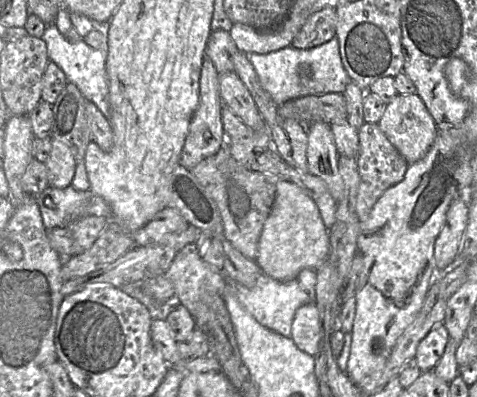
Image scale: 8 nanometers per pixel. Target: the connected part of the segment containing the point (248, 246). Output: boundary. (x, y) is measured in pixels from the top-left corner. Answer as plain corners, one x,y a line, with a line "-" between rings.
227,142
215,155
202,160
190,171
215,202
222,219
226,239
246,258
256,261
258,242
264,223
272,209
276,185
280,177
274,174
255,172
247,166
241,165
230,154

